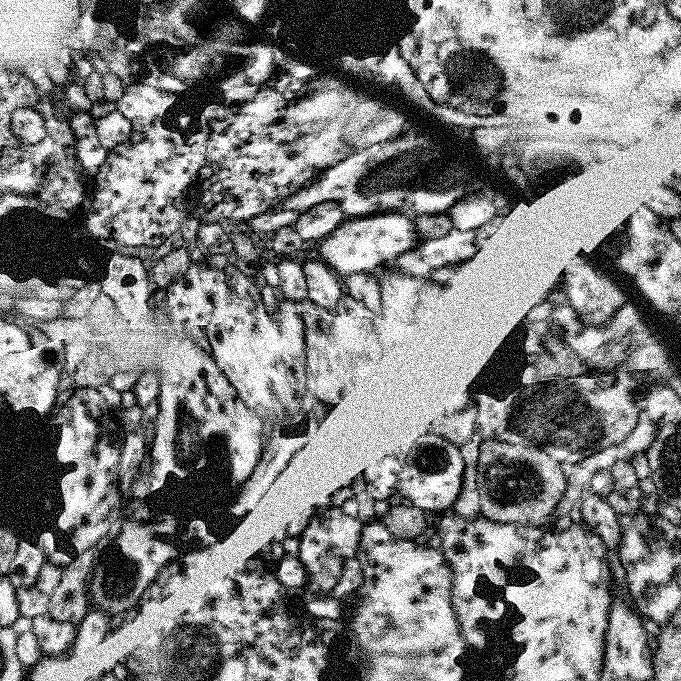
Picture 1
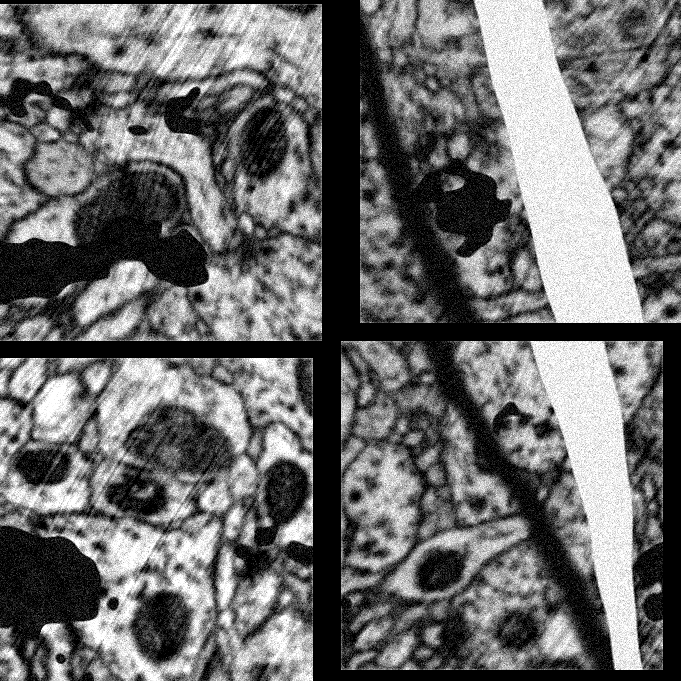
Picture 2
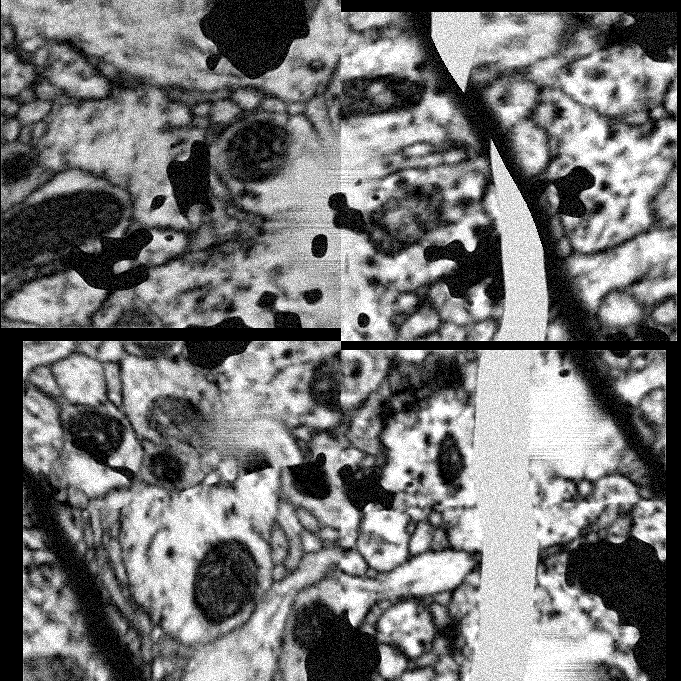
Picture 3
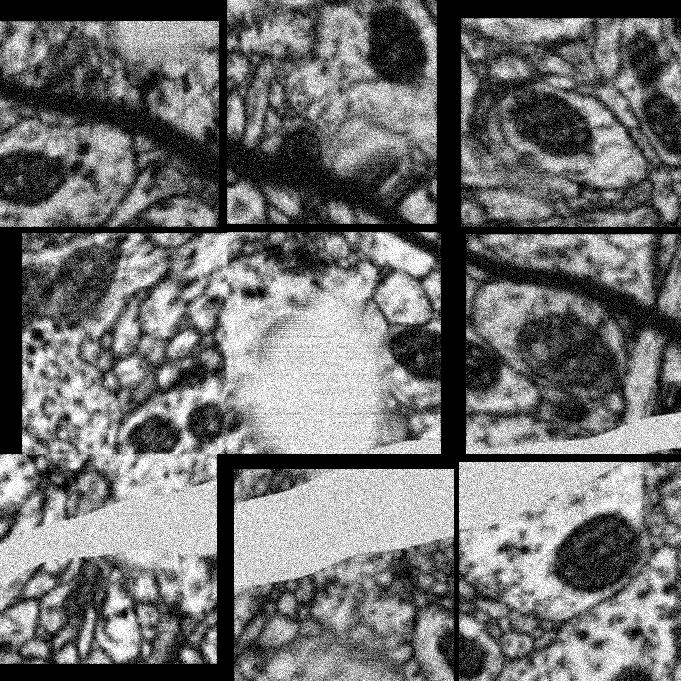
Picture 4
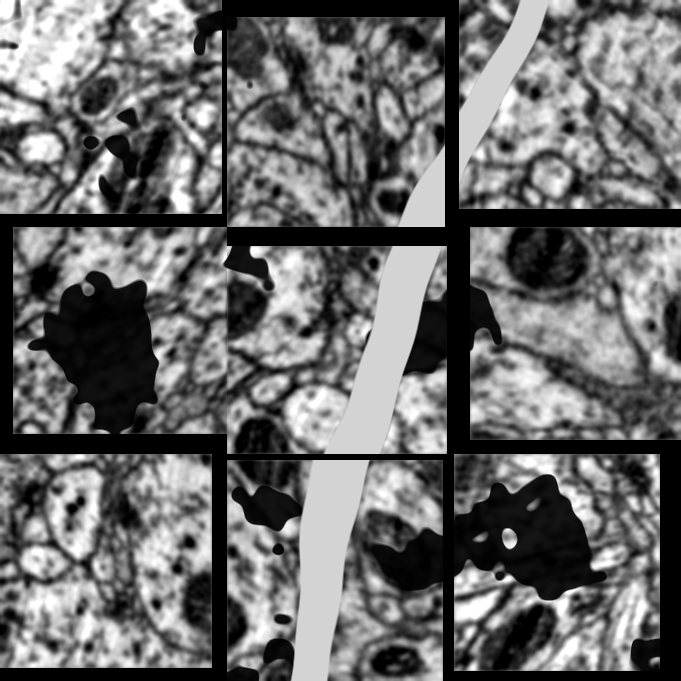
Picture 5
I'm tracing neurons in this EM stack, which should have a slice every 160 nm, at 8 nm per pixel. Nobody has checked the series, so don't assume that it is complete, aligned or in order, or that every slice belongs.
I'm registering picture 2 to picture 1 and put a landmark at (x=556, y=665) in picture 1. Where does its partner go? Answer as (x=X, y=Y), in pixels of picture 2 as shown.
(x=160, y=672)

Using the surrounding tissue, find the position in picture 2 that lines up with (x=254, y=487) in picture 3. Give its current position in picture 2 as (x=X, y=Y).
(x=212, y=527)

